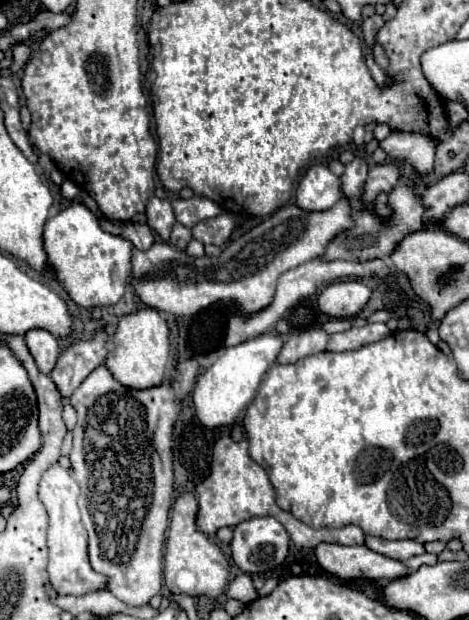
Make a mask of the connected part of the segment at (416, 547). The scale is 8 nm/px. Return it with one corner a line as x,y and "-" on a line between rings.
366,537
366,547
374,549
376,553
382,553
386,557
394,557
396,561
406,561
412,555
424,553
424,545
412,539
402,539
402,541
388,541
382,537

